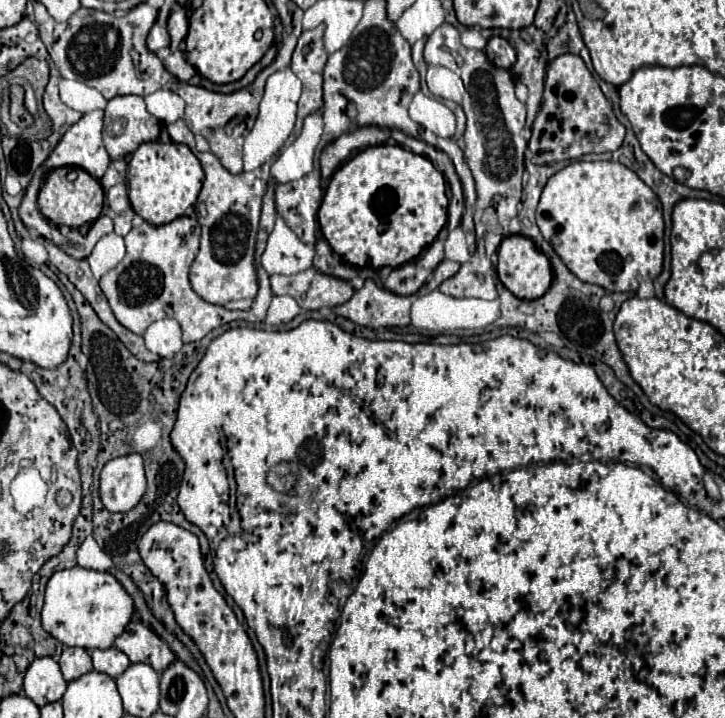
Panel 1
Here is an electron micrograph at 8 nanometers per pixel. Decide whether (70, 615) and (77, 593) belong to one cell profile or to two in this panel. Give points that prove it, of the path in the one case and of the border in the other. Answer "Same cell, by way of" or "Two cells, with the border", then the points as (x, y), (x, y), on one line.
Same cell, by way of (70, 603)

